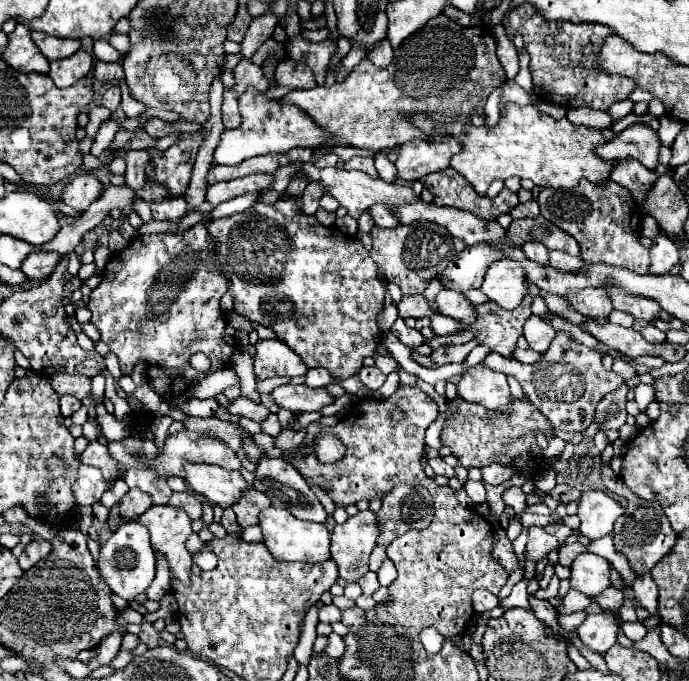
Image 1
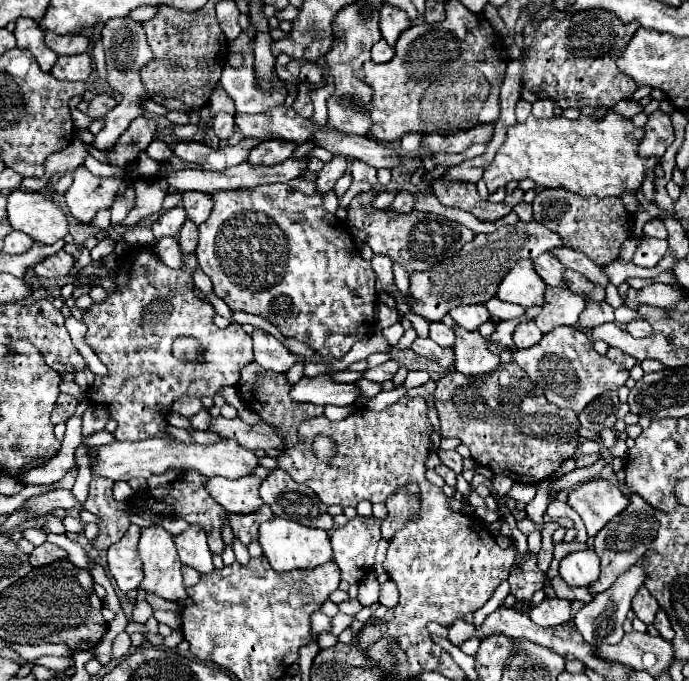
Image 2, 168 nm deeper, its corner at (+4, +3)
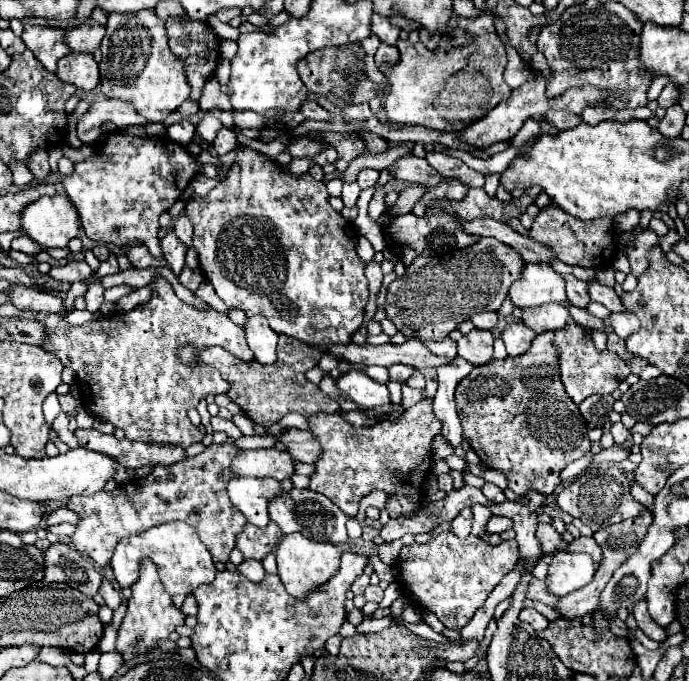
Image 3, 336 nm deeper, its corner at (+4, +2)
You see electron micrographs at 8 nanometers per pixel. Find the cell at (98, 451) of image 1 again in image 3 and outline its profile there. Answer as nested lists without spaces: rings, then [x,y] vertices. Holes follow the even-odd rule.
[[[231,441],[219,445],[213,443],[203,453],[187,457],[177,465],[157,465],[147,477],[139,479],[139,485],[133,483],[133,487],[125,485],[123,489],[101,491],[91,497],[71,497],[67,501],[67,509],[79,515],[79,523],[75,525],[77,529],[71,535],[71,545],[105,567],[109,565],[119,539],[143,533],[145,529],[161,523],[185,521],[187,525],[193,525],[213,561],[227,563],[229,553],[235,547],[235,537],[247,523],[243,513],[237,513],[237,509],[233,509],[233,503],[229,501],[225,489],[225,485],[233,479],[231,461],[233,457],[237,457],[237,451],[241,449]]]

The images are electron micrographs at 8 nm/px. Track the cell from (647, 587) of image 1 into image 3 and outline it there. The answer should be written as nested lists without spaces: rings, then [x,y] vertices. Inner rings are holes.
[[[639,599],[639,601],[635,603],[633,615],[635,615],[635,621],[637,621],[639,629],[641,629],[649,639],[653,639],[653,641],[657,641],[657,643],[663,643],[663,641],[667,639],[667,631],[661,629],[661,625],[657,625],[657,623],[649,617],[645,599]]]

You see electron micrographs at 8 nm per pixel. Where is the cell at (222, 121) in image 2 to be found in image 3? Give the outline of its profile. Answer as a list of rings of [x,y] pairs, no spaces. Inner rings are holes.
[[[223,127],[223,129],[217,133],[215,141],[213,141],[213,149],[217,151],[217,155],[219,155],[219,157],[223,157],[225,153],[233,151],[235,147],[237,147],[237,137],[235,137],[235,133]]]

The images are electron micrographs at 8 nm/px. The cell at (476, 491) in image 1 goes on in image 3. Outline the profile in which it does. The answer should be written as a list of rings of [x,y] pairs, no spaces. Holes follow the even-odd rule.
[[[485,483],[481,491],[483,491],[485,497],[491,499],[493,503],[503,503],[503,501],[505,501],[505,493],[503,493],[497,485],[493,485],[493,483]]]

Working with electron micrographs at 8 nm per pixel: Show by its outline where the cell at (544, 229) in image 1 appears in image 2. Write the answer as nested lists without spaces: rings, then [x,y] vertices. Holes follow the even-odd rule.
[[[519,220],[517,224],[497,228],[491,234],[475,234],[475,238],[465,244],[453,258],[443,260],[427,272],[411,274],[409,302],[413,304],[413,312],[433,322],[441,320],[449,312],[449,308],[455,308],[457,304],[483,304],[485,300],[495,296],[501,278],[519,258],[537,258],[543,252],[563,246],[565,242],[561,240],[561,236],[547,226],[541,226],[541,222],[537,220]]]

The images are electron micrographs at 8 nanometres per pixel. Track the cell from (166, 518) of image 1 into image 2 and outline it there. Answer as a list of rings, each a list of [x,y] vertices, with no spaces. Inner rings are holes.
[[[161,524],[143,528],[139,538],[139,556],[145,566],[141,588],[165,600],[187,598],[181,574],[181,560],[175,548],[173,534],[169,530],[165,530]]]

